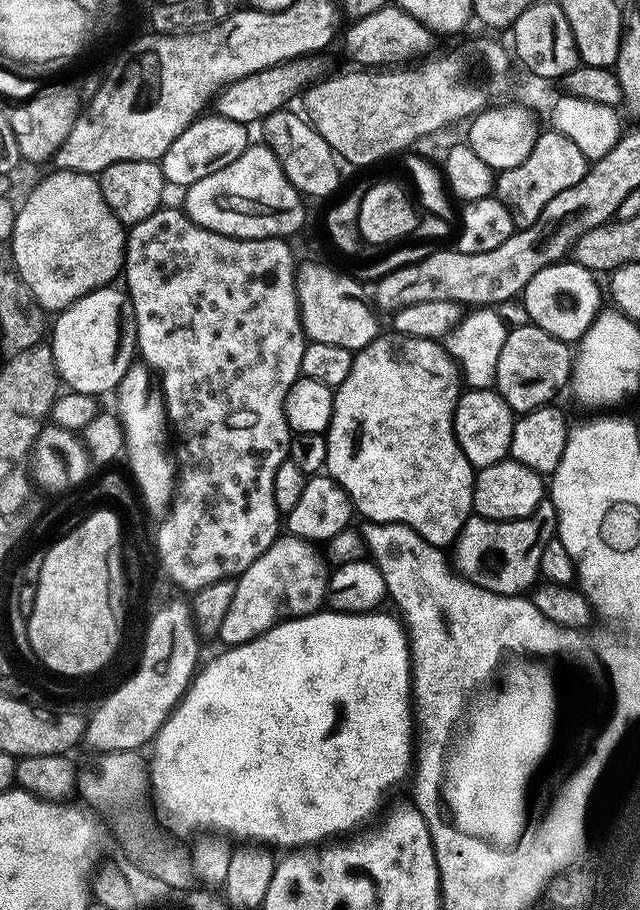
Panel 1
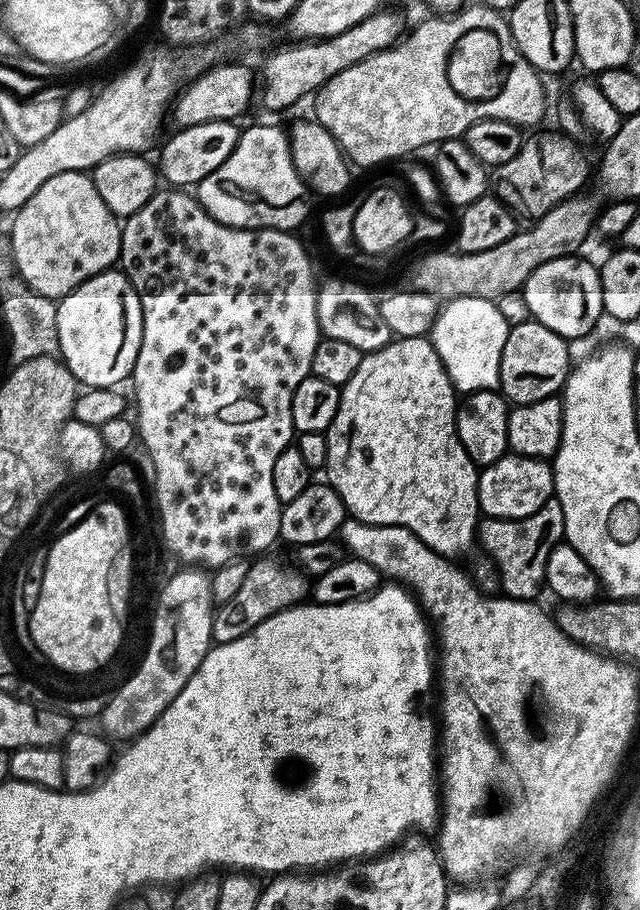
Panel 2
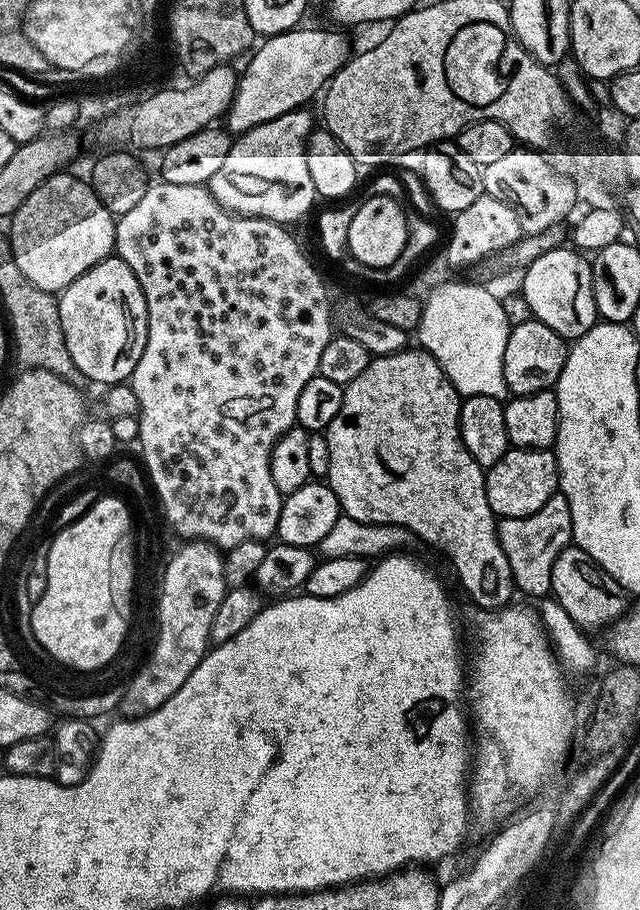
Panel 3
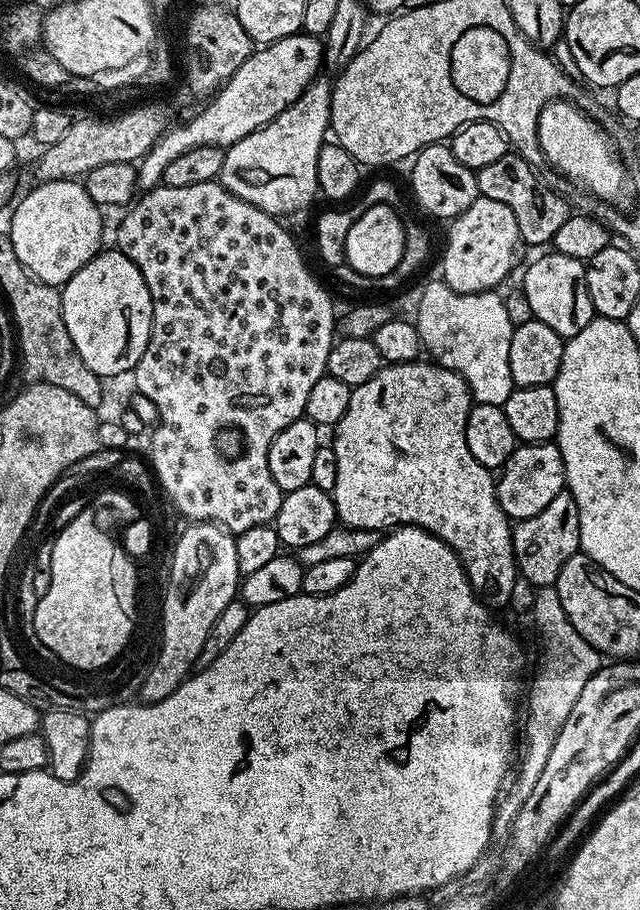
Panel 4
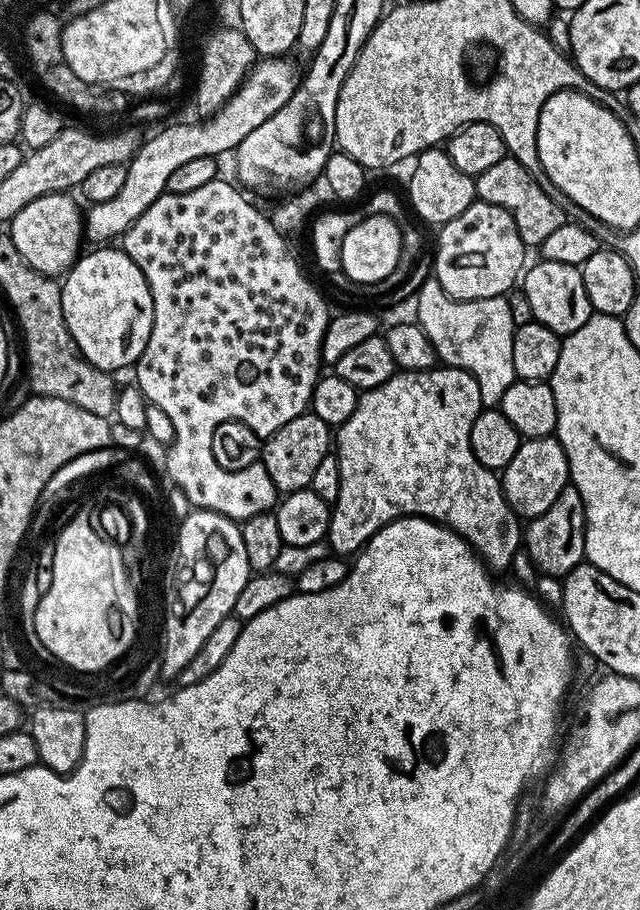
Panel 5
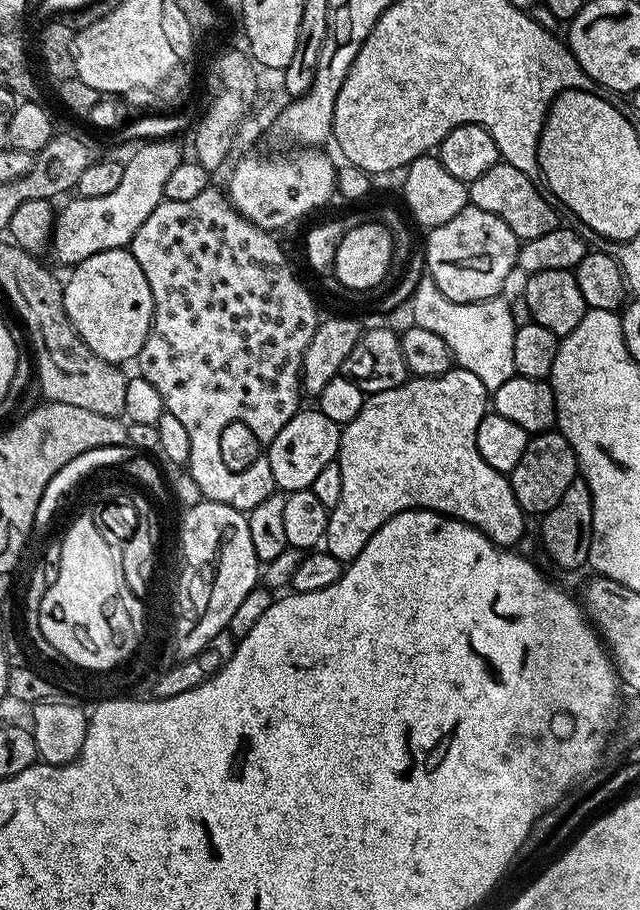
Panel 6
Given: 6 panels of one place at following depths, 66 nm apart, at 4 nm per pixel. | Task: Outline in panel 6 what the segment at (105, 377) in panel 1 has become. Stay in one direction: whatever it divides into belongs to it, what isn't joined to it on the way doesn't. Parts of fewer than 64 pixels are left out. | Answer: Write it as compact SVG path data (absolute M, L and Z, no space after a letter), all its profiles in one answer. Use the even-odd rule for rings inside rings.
M115 248L94 254L71 269L72 277L64 284L64 309L74 326L74 330L106 362L117 366L127 365L127 360L135 361L152 329L154 298L150 294L150 282L142 274L142 266L132 257L131 251Z

